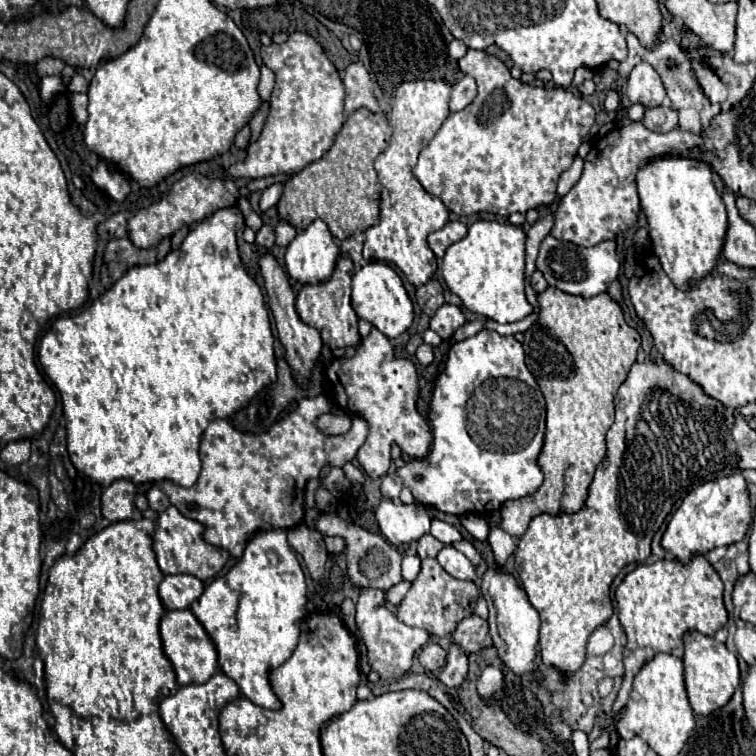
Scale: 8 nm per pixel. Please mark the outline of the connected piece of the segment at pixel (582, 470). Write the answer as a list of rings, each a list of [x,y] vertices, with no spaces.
[[[547,288],[545,292],[537,294],[539,302],[539,318],[537,322],[523,334],[523,348],[525,348],[525,364],[539,382],[539,388],[545,396],[547,404],[547,432],[545,432],[545,446],[539,456],[539,464],[545,472],[545,480],[539,490],[531,496],[521,500],[505,502],[500,508],[500,527],[511,536],[523,536],[531,518],[541,512],[559,514],[567,512],[573,514],[583,508],[587,498],[587,488],[593,480],[597,464],[605,456],[605,434],[613,424],[613,396],[617,394],[619,386],[625,382],[629,368],[637,360],[637,350],[641,346],[641,336],[635,328],[631,328],[625,318],[621,306],[607,294],[601,292],[593,298],[571,296],[559,292],[559,288]]]

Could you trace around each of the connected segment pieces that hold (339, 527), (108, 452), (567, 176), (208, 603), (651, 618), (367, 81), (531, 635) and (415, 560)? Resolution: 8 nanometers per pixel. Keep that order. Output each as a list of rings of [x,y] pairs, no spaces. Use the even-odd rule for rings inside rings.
[[[321,512],[315,520],[315,530],[323,536],[339,536],[345,540],[345,554],[347,554],[347,574],[355,588],[379,588],[389,590],[397,582],[401,582],[401,554],[393,544],[389,544],[381,534],[369,532],[353,522],[339,518],[337,512]],[[375,556],[383,556],[385,560],[379,562]]]
[[[227,206],[217,210],[213,216],[201,220],[189,236],[183,240],[181,248],[175,252],[169,252],[169,256],[153,266],[135,266],[129,268],[121,280],[117,280],[93,306],[79,314],[69,314],[59,318],[53,328],[51,336],[49,332],[41,338],[39,344],[39,362],[45,370],[45,374],[51,378],[51,382],[57,386],[63,402],[63,414],[67,420],[67,450],[71,456],[73,466],[89,476],[91,480],[109,486],[115,480],[131,480],[133,484],[143,482],[161,482],[171,480],[179,486],[193,486],[199,476],[199,444],[205,428],[213,420],[225,420],[233,416],[239,408],[245,408],[249,400],[263,388],[263,384],[273,384],[277,376],[277,362],[275,362],[275,348],[273,348],[273,334],[271,334],[271,322],[269,312],[265,308],[263,292],[257,286],[257,282],[247,274],[245,266],[241,264],[235,234],[237,228],[243,226],[243,214],[239,206]]]
[[[577,156],[575,160],[573,160],[573,164],[571,164],[571,168],[569,170],[565,170],[563,174],[561,174],[561,180],[559,180],[559,188],[557,188],[557,192],[559,192],[559,196],[563,196],[563,194],[567,194],[575,184],[577,184],[577,180],[581,178],[581,172],[583,172],[583,160]]]
[[[287,530],[259,532],[243,550],[237,564],[223,576],[211,580],[199,600],[191,604],[193,614],[209,632],[219,652],[225,676],[237,682],[243,696],[253,704],[279,710],[281,702],[271,688],[269,674],[291,658],[299,642],[307,604],[305,576],[287,544]]]
[[[693,556],[689,564],[679,564],[677,560],[659,560],[655,564],[638,564],[633,572],[625,576],[621,586],[617,588],[617,604],[619,604],[619,622],[627,634],[627,650],[623,652],[625,676],[619,690],[619,696],[609,712],[601,716],[601,727],[605,728],[598,738],[591,742],[591,750],[607,748],[610,733],[616,722],[613,714],[627,704],[633,678],[639,668],[651,660],[655,654],[667,652],[671,656],[683,656],[683,634],[687,630],[697,630],[705,636],[715,636],[719,628],[727,624],[727,610],[723,604],[723,582],[715,568],[703,558]]]
[[[351,62],[345,68],[345,114],[347,112],[355,112],[357,108],[369,108],[371,112],[381,112],[373,90],[371,90],[371,78],[369,72],[365,70],[365,66],[361,62]]]
[[[489,568],[483,574],[481,594],[489,604],[489,628],[493,644],[499,652],[501,662],[513,670],[517,676],[535,676],[537,674],[537,642],[539,642],[539,614],[527,600],[525,590],[513,580],[513,576],[503,574],[501,570]]]
[[[407,554],[407,556],[403,558],[403,580],[413,582],[415,576],[419,574],[419,570],[421,570],[421,560],[419,560],[419,556],[417,556],[417,554]]]

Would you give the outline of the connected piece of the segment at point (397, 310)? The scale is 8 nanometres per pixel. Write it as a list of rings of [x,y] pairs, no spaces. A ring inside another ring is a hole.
[[[371,262],[353,276],[351,306],[361,320],[367,320],[369,324],[373,324],[387,338],[397,338],[413,322],[413,302],[407,296],[407,290],[405,290],[401,278],[397,276],[397,272],[391,266],[381,264],[381,262]]]

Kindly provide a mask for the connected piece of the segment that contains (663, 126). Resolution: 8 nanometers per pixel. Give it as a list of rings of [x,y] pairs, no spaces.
[[[663,106],[649,108],[645,112],[643,124],[653,132],[671,132],[677,128],[677,110],[663,108]]]

